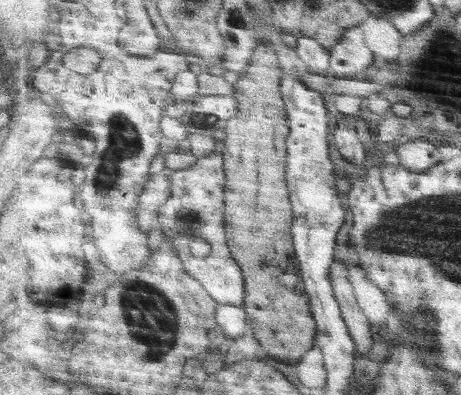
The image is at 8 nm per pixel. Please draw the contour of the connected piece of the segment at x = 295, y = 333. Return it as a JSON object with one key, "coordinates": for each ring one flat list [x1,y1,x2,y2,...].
{"coordinates":[[259,43,246,72,247,74,239,74,239,82,234,84,234,88,237,88,234,96,241,102,240,111,236,117,228,120,224,140,224,144,227,144,227,152,225,152,227,156,224,156,228,176,225,216,227,234,234,257,238,259,246,274,247,314,251,320,253,332,260,341,261,353,269,354,276,360,279,358,277,360,279,362,297,366,302,358,315,348,318,323,314,318,310,294,301,274,302,266,298,259,298,252,295,252,294,224,296,220,287,174,287,162,289,162,287,138,292,132,286,100,282,93,282,79,285,72,273,43]]}

